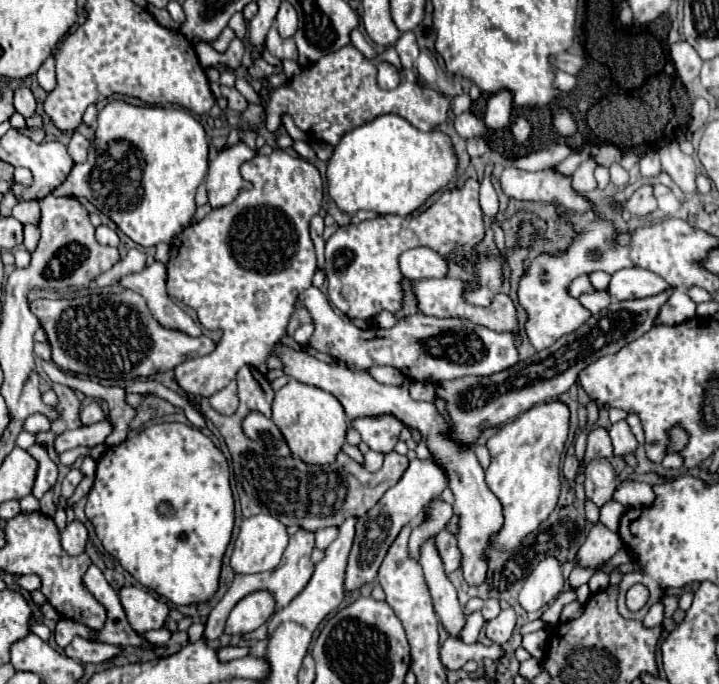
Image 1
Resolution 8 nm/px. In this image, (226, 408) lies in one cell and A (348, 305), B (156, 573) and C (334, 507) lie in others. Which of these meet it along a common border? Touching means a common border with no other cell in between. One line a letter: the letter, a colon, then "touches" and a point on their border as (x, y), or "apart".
A: apart
B: apart
C: touches (235, 409)

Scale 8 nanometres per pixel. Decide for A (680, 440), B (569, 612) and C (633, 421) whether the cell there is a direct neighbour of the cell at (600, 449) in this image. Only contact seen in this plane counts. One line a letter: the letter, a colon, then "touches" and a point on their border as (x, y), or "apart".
A: apart
B: apart
C: apart

